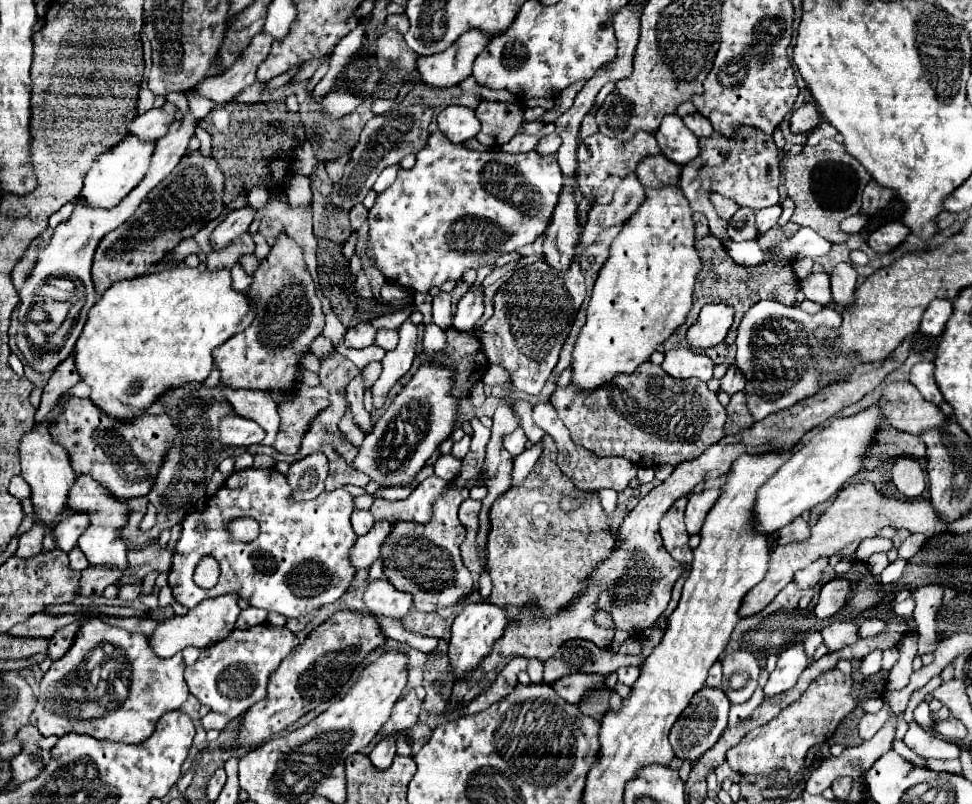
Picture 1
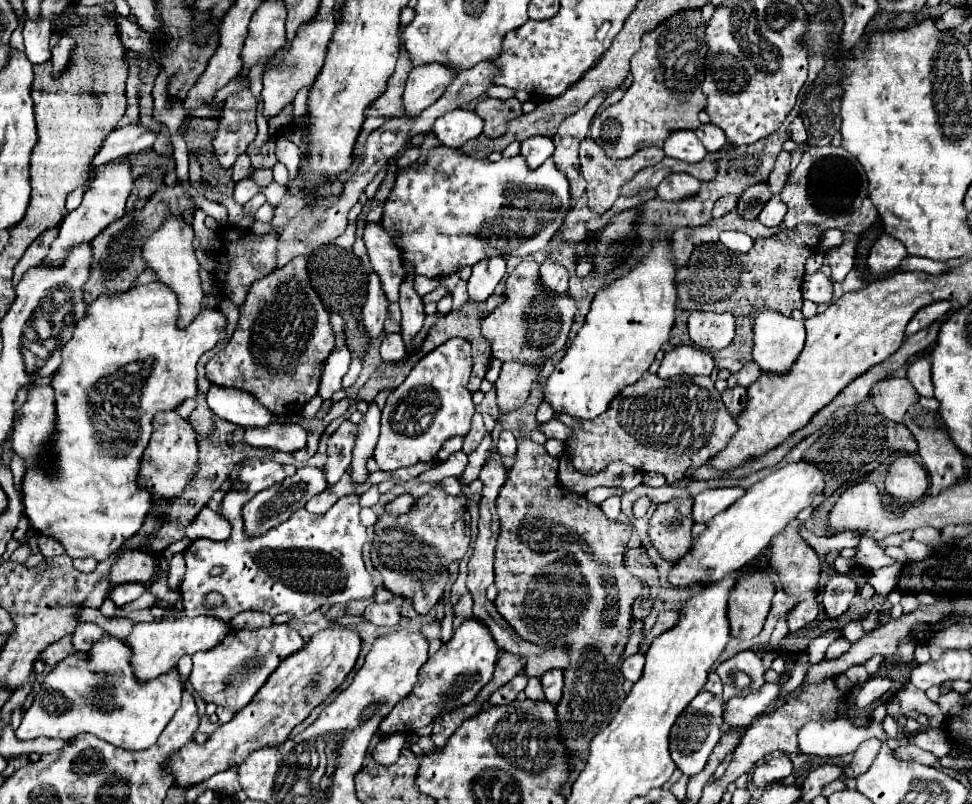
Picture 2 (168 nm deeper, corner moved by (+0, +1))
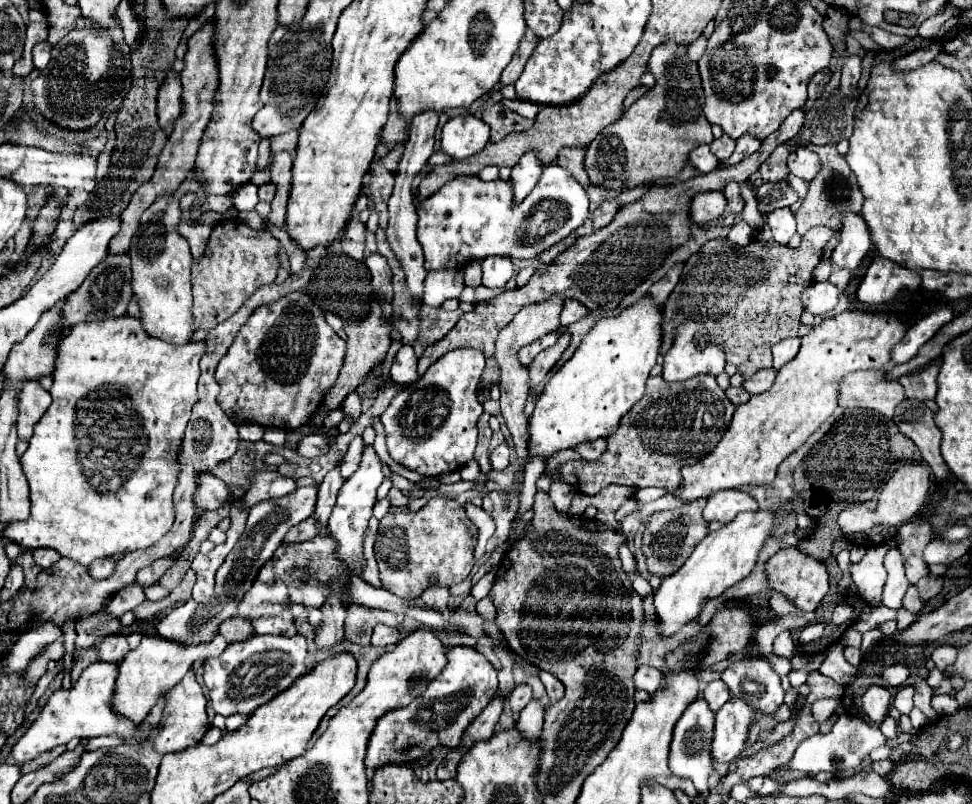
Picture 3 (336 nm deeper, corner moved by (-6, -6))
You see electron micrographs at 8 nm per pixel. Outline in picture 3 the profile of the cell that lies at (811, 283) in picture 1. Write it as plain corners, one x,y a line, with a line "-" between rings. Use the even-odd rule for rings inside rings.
830,281
812,283
810,287
804,289
802,303
804,303
804,309
810,311
812,315
826,315
838,303
838,295
840,295
840,291

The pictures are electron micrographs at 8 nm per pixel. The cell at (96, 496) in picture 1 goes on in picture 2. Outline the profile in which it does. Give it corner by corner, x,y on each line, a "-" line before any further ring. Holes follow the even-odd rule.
150,282
150,284
138,284
132,286
130,292
122,292
122,296
98,296
98,300
94,300
94,304
88,306
88,314
84,320
80,320
76,324
76,330
70,338
70,342
66,342
66,346
62,346
62,364
58,368
58,372
52,376
52,388
56,392
56,436
52,442
52,450
54,450
54,460
58,460
58,476
50,476
46,470
42,470
40,466
30,466
26,470
24,482
22,482
22,494
24,494
24,508
26,508
26,516
30,520
30,526
46,536
54,536
56,540
62,542
66,554
70,558
96,558
98,562
106,560
108,556
112,556
114,552
120,550
120,546
138,532
138,528
142,528
144,518
150,510
152,504
152,494
144,488
138,488
136,484
136,474
138,474
138,464
142,458
144,448
148,446
150,440
150,422
154,418
156,412
162,410
174,410
180,402
184,402
186,398
196,396
196,364
200,360
200,356
206,350
212,350
218,342
222,342
226,338
226,324
228,318
220,308
214,306
206,306
202,308
202,312
196,316
194,322
190,322
186,328
178,328
178,300
174,296
174,292
170,292
170,288
166,288
166,284
158,284
158,282

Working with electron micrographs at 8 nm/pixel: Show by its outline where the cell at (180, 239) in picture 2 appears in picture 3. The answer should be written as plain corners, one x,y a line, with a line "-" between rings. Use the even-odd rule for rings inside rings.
160,195
140,217
140,227
128,251
132,261
132,293
140,305
144,331
174,345
188,343
192,337
192,253
188,241
176,231
180,217
180,203
174,195

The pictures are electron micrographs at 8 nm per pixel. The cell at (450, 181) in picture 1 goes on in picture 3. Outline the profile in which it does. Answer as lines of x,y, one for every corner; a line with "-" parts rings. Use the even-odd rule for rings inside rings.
560,165
544,167
536,189
520,203
512,205
512,185
510,181
490,181
484,183
478,177
458,177
448,181
438,193
430,199
416,205
418,209
418,241
424,249
424,267
426,271
438,271
444,267
462,267
474,259
486,259
490,255
506,255
532,259
538,253
546,251
574,229
578,229
590,215
586,189

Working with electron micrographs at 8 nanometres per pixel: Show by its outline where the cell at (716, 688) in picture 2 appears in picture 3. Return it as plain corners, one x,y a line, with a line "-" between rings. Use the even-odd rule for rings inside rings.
714,679
706,685
704,689
704,699
708,701
708,707
712,707
712,711
716,713
728,699
730,699
730,691
728,687
724,685
724,681
720,679

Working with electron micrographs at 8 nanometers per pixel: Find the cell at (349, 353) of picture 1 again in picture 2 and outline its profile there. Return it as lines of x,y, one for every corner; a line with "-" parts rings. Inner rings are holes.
332,312
330,323
332,330
334,330
334,336
336,336
336,348
342,348
344,346
344,320
342,316

